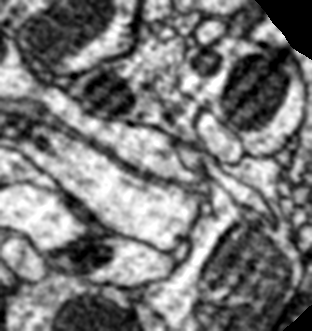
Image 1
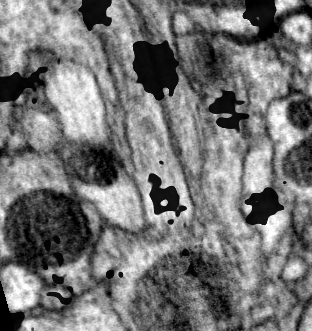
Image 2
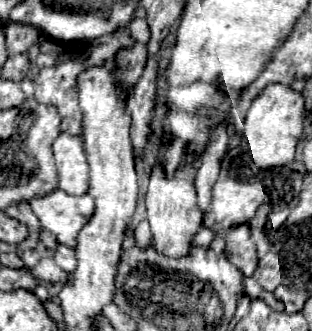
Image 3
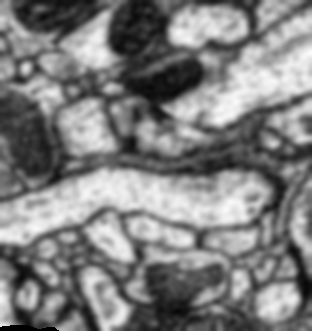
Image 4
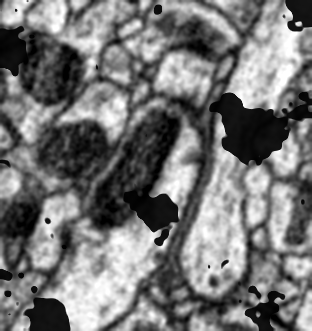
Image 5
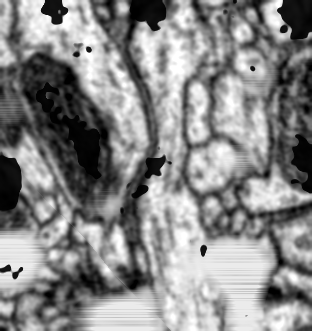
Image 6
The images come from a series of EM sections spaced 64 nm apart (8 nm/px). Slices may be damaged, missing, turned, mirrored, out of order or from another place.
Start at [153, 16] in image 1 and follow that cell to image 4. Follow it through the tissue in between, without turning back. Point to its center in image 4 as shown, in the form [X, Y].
[288, 269]

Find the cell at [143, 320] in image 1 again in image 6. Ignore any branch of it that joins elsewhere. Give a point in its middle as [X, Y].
[50, 235]

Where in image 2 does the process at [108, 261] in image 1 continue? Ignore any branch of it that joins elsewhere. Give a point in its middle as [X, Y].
[99, 179]

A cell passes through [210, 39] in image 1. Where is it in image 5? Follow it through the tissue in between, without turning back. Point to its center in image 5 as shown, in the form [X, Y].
[295, 267]

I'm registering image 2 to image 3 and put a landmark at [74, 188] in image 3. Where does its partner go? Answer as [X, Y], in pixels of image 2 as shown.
[256, 186]

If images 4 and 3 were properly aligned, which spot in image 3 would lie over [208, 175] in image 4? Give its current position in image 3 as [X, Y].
[131, 107]

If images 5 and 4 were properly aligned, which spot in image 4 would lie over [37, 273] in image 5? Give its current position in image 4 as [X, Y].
[265, 15]

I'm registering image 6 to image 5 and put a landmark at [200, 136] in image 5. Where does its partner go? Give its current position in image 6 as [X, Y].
[129, 171]

